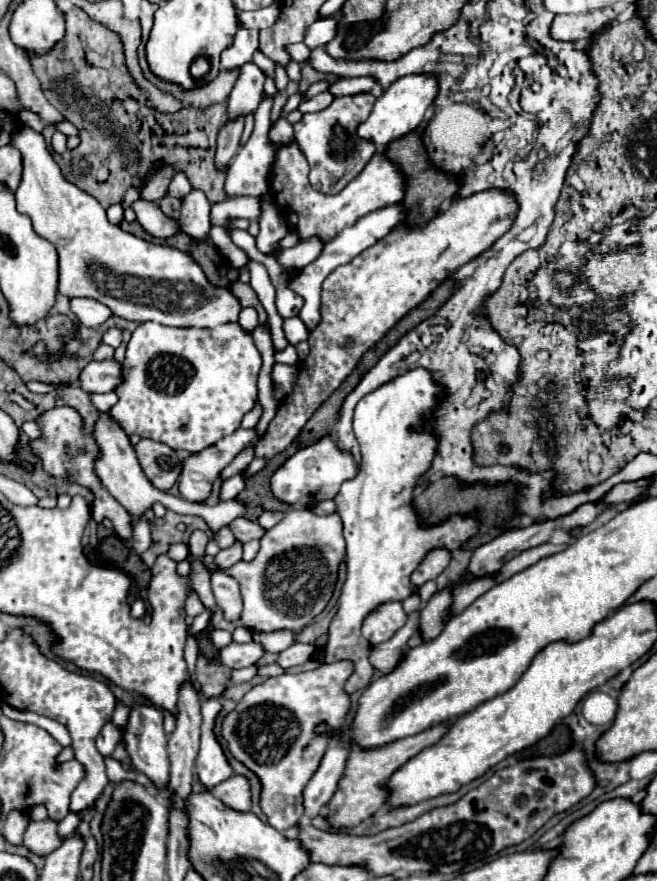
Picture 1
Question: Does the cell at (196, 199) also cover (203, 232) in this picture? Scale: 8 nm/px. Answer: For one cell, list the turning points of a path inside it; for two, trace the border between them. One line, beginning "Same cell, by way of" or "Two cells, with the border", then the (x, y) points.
Same cell, by way of (201, 216)

